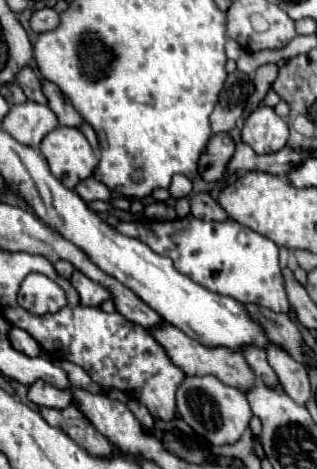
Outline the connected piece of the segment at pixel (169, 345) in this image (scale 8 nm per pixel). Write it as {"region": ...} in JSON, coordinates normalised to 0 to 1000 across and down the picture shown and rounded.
{"region":[[[517,684],[498,697],[467,701],[473,714],[524,744],[536,770],[568,783],[593,804],[637,804],[637,800],[675,800],[688,804],[700,817],[713,821],[738,821],[757,834],[789,829],[789,821],[801,821],[808,800],[795,795],[795,787],[782,783],[782,774],[770,770],[763,753],[738,748],[738,744],[713,744],[713,740],[650,740],[612,723],[599,723],[587,710],[574,710],[562,697],[536,693],[530,684]]]}

